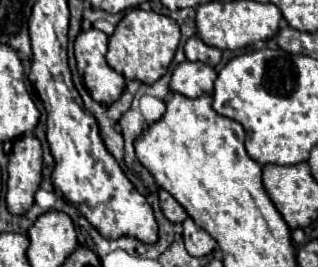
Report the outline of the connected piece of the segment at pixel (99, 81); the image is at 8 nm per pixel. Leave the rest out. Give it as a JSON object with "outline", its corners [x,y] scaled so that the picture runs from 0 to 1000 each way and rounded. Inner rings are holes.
{"outline":[[[283,105],[245,127],[233,157],[233,210],[283,360],[302,382],[352,390],[377,367],[396,300],[333,240],[333,180],[340,135],[302,105]]]}

